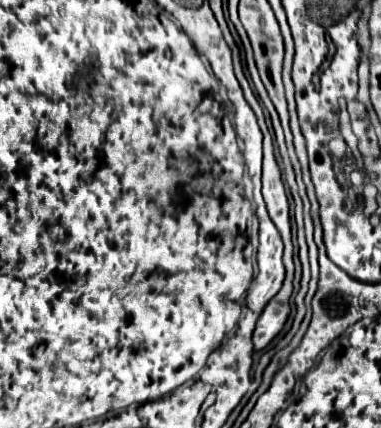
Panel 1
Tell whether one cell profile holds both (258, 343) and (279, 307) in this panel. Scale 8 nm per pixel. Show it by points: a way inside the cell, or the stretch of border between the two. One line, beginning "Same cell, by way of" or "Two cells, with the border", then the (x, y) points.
Same cell, by way of (264, 340)

